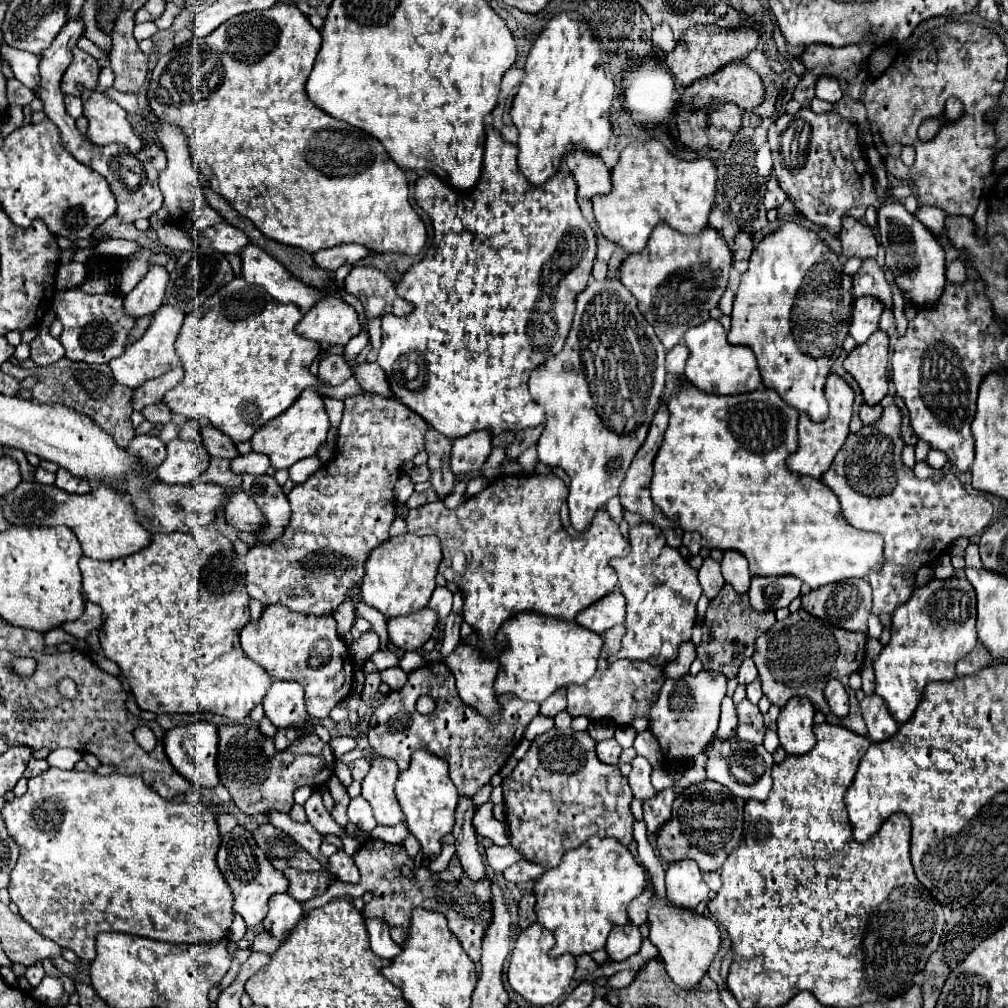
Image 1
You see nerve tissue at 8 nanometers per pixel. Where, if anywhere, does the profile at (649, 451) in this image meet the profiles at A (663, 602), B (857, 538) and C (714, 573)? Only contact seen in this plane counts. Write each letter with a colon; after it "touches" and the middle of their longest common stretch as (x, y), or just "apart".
A: touches (663, 532)
B: touches (652, 472)
C: apart

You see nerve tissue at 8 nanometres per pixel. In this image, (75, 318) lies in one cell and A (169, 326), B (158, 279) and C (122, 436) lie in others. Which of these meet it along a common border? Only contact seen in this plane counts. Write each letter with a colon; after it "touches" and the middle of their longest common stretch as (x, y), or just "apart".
A: touches (121, 353)
B: touches (125, 309)
C: touches (84, 361)

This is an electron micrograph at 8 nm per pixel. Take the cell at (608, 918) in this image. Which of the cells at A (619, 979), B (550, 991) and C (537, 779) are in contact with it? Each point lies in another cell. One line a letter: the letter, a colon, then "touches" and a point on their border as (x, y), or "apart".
A: apart
B: touches (554, 942)
C: touches (584, 842)

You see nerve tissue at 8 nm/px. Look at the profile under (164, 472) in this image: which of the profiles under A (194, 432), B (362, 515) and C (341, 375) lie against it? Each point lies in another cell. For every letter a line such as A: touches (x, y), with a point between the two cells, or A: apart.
A: touches (189, 439)
B: apart
C: apart

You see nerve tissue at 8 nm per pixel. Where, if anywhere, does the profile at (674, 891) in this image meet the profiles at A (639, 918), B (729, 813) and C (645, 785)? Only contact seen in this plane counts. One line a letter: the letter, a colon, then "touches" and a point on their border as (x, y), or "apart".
A: apart
B: touches (685, 859)
C: apart

